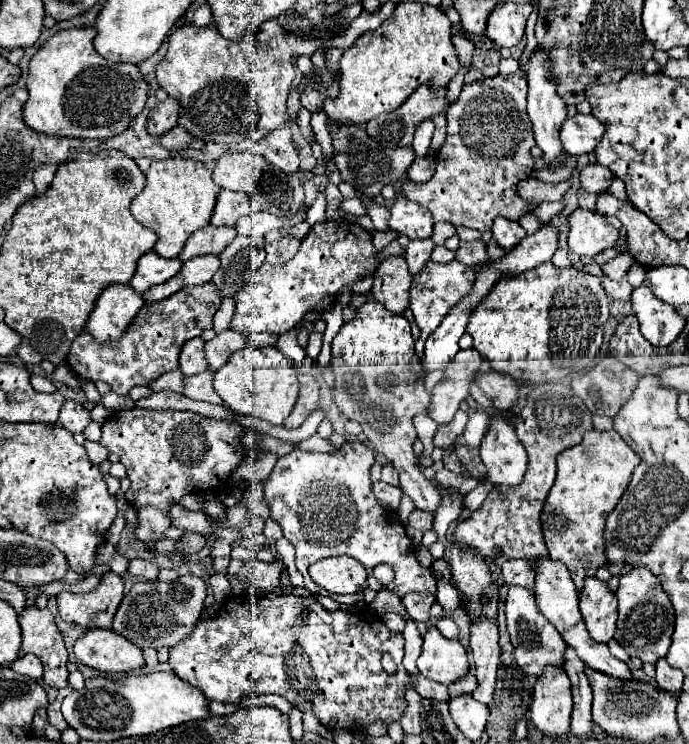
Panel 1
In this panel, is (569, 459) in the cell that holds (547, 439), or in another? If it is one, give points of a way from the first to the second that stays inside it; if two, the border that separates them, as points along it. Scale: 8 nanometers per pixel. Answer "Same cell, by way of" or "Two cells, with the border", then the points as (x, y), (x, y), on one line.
Two cells, with the border (543, 534), (541, 523), (542, 510), (546, 503), (546, 498), (556, 481), (557, 457), (560, 455), (560, 452), (582, 442), (584, 434), (593, 429)

